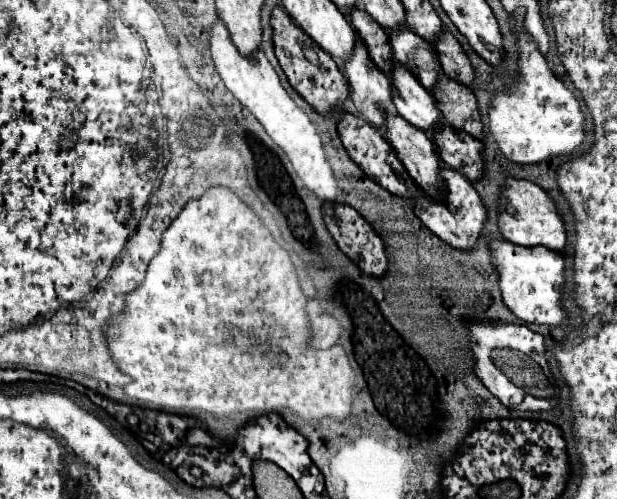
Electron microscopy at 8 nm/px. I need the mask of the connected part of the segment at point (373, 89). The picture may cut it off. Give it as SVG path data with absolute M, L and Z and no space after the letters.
M362 40L356 42L352 56L348 56L342 66L350 86L350 100L354 102L358 114L364 116L370 124L384 128L382 110L394 110L390 96L390 78L380 72L370 60L366 44Z

